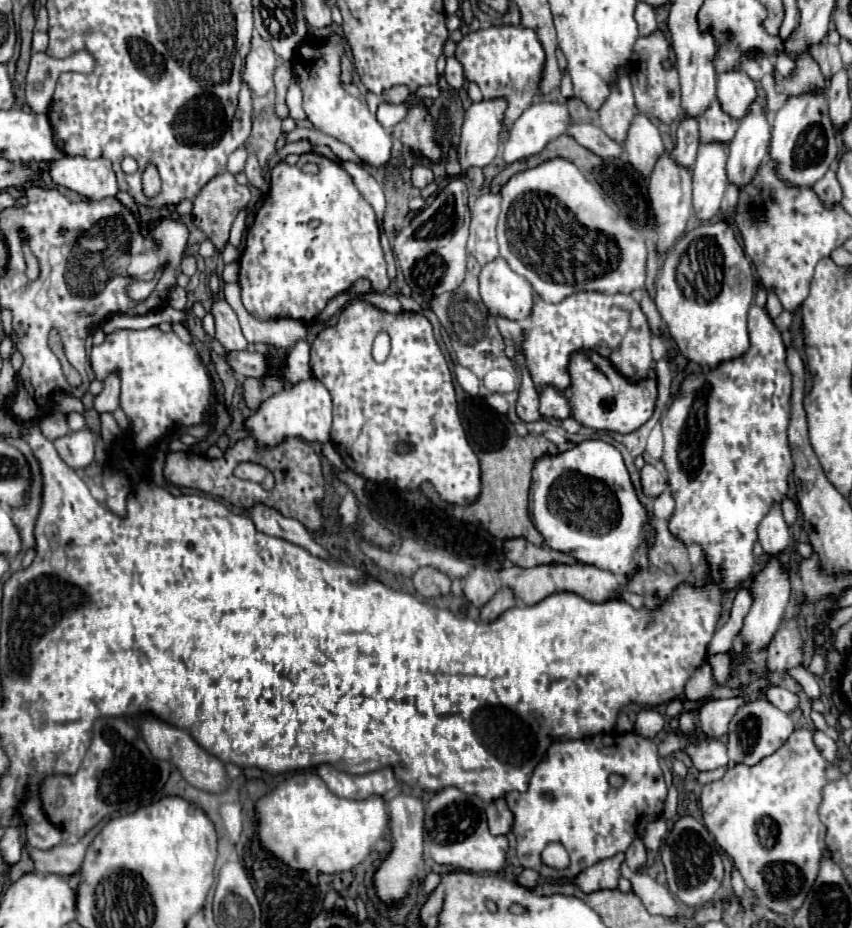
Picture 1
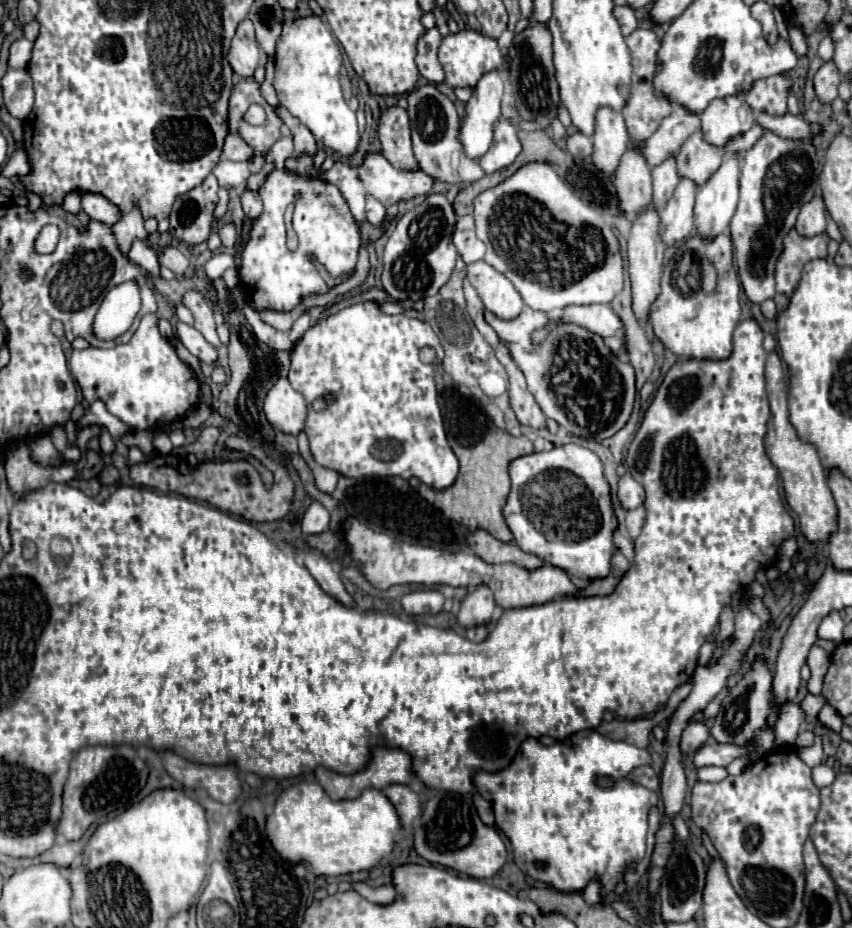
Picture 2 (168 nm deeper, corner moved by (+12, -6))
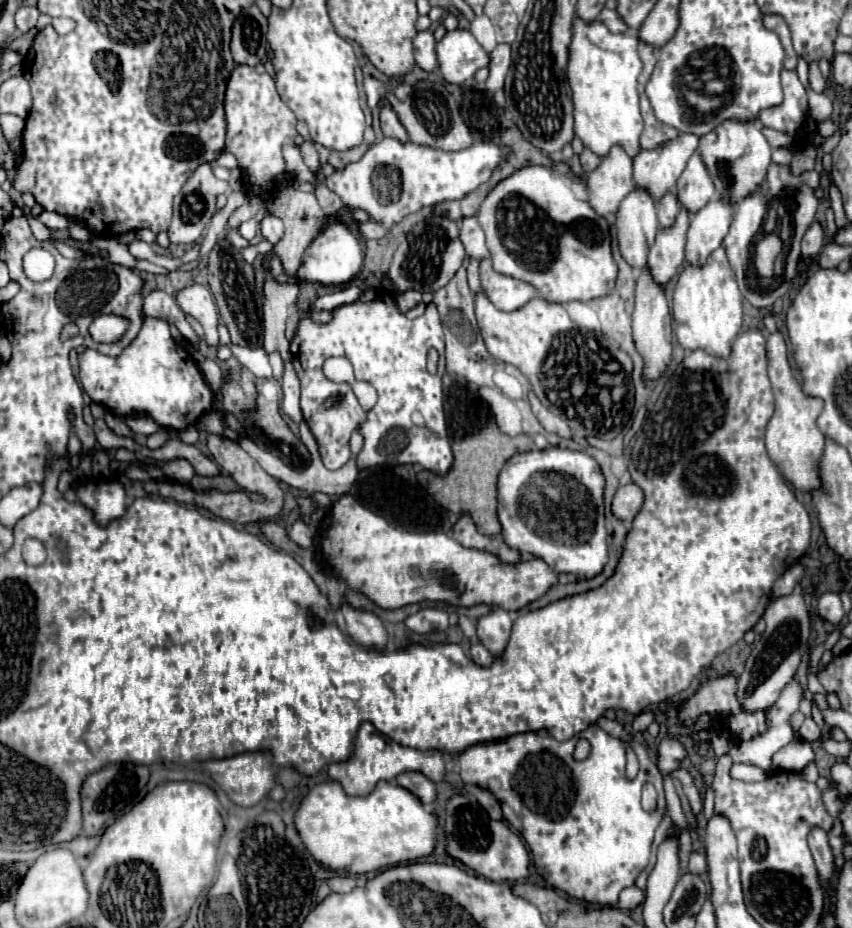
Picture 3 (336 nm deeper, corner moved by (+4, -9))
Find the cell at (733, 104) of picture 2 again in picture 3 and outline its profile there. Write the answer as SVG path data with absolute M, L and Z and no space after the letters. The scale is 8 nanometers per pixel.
M732 120L718 124L710 134L702 136L698 150L714 182L716 198L730 202L732 206L762 186L766 178L766 170L770 166L770 154L772 154L772 148L762 136L762 132L758 130L758 124L732 122Z

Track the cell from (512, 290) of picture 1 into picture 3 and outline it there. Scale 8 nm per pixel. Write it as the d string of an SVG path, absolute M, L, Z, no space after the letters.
M490 258L480 262L480 284L498 310L518 310L536 296L536 290L528 282L494 272Z

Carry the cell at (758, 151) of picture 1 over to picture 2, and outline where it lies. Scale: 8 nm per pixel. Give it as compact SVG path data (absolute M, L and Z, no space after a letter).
M732 153L696 195L696 229L712 239L728 231L740 191L740 155Z

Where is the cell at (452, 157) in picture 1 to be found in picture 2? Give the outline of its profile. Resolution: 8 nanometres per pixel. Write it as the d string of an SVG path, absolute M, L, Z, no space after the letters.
M424 85L418 87L416 91L408 93L408 113L410 113L410 127L412 127L412 147L414 147L414 157L420 163L420 169L428 173L430 177L460 185L460 183L472 183L484 175L480 165L476 161L470 161L458 139L456 131L460 127L460 117L454 109L454 103L442 95L434 85Z

